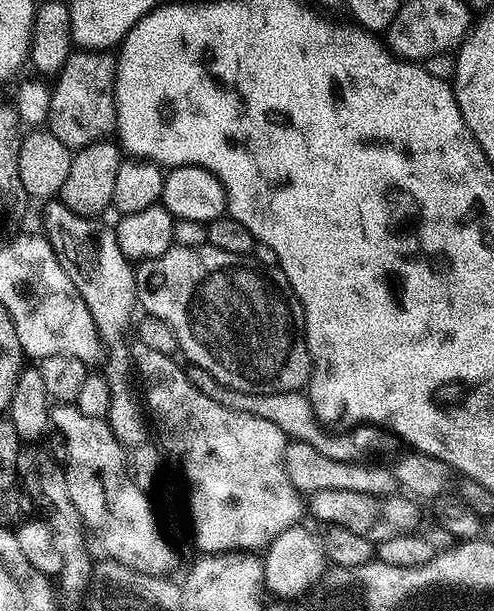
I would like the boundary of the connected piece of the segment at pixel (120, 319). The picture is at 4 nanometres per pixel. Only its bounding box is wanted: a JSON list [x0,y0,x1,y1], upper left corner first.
[44,202,148,448]

